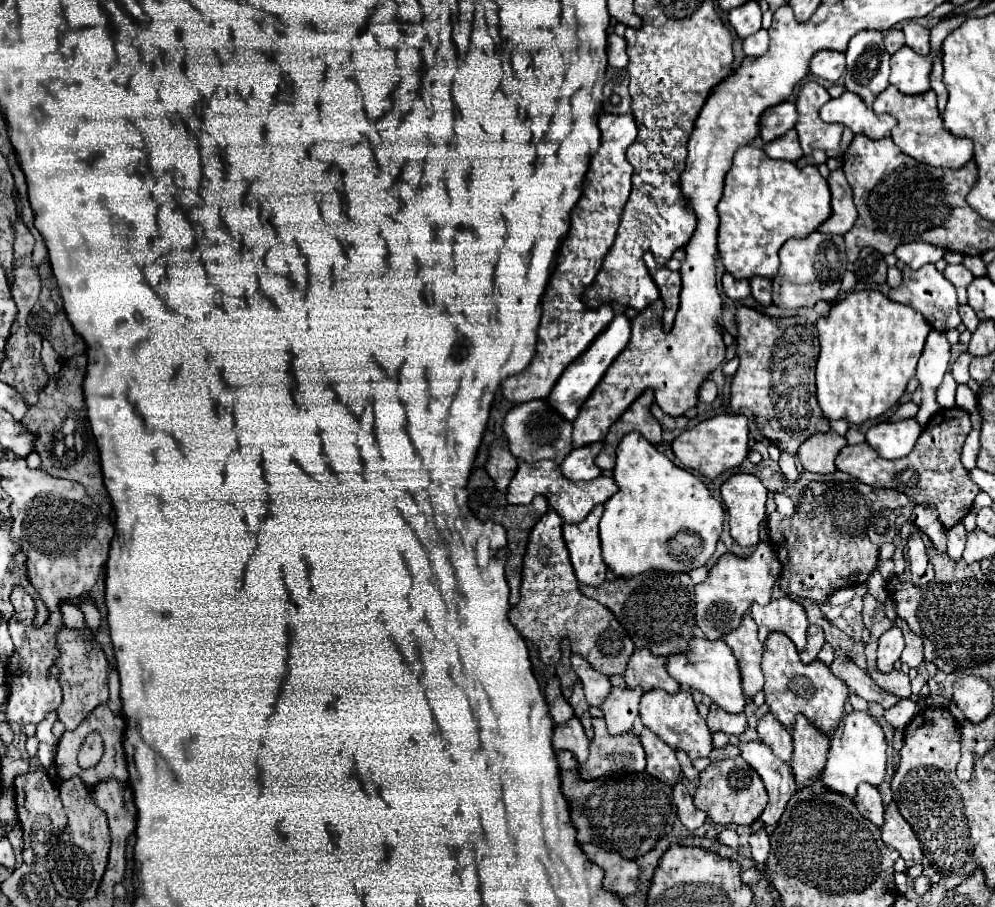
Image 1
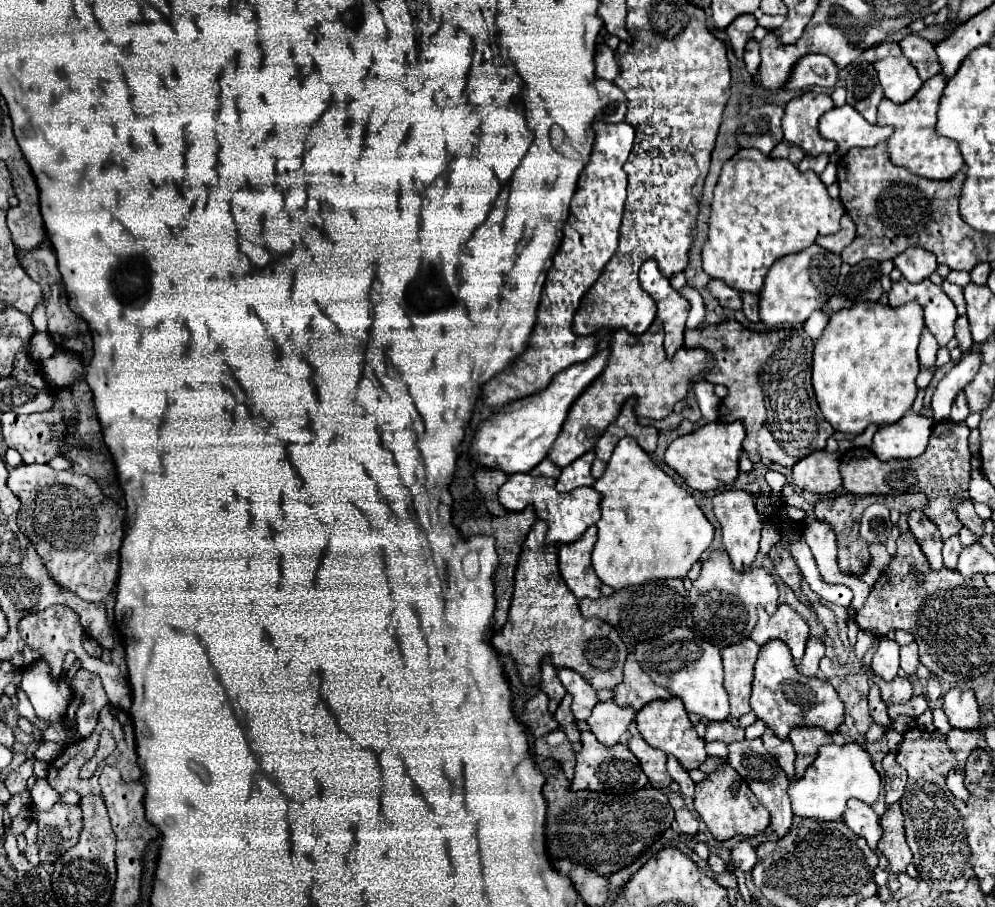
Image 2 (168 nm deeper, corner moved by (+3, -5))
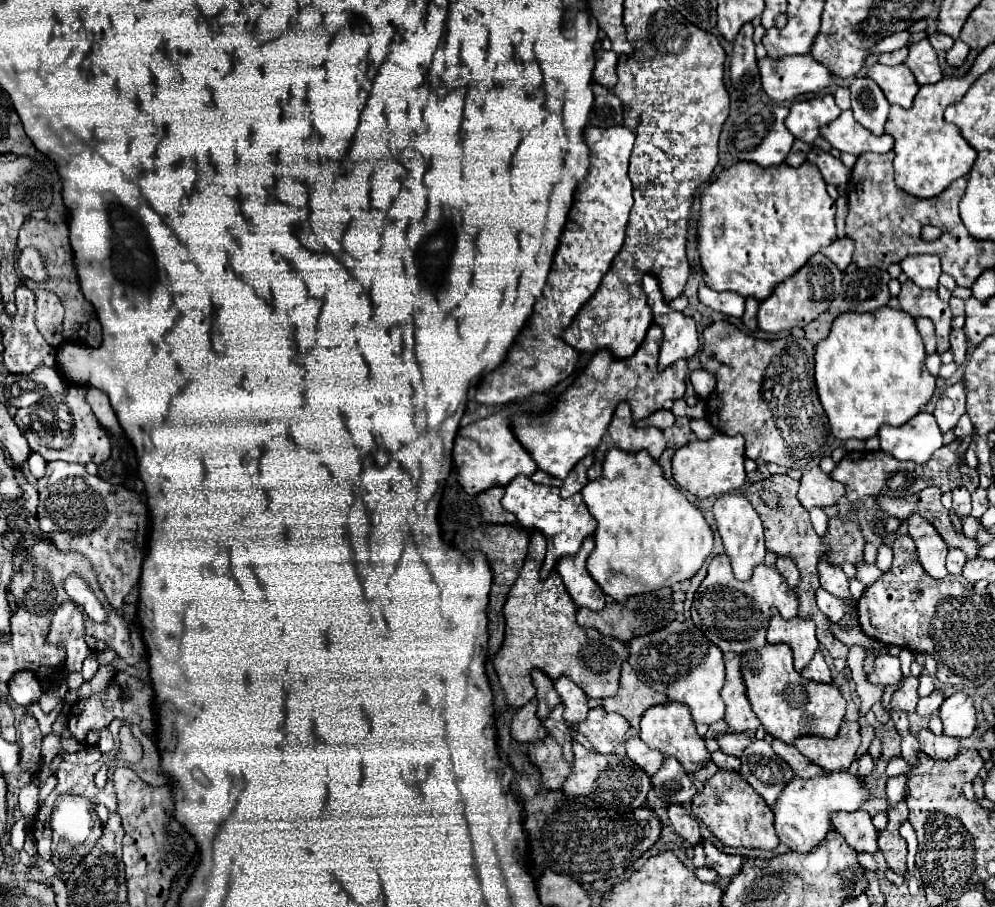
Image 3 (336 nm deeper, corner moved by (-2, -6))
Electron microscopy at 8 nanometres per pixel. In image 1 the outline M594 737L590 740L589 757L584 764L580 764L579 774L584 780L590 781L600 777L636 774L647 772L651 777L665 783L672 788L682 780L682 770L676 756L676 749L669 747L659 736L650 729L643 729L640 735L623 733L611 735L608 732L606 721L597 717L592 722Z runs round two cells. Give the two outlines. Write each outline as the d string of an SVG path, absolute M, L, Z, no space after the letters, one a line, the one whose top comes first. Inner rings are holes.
M603 717L593 719L592 725L594 737L590 740L589 757L579 767L581 778L590 781L600 777L644 772L646 769L646 754L638 735L633 735L631 732L611 735L608 732L607 724Z
M643 729L638 736L646 754L644 772L673 788L682 780L682 770L677 760L676 749L669 747L650 729Z

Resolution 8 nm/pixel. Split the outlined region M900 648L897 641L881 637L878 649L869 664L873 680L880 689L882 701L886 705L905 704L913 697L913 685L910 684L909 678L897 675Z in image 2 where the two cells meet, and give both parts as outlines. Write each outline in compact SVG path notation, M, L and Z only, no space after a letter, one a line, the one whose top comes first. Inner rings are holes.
M881 637L878 649L874 653L872 662L869 664L872 674L880 676L885 682L894 680L899 669L900 648L897 641Z
M872 674L874 682L880 689L881 698L886 705L905 704L912 699L913 685L910 684L908 677L896 675L894 680L885 682L880 676Z

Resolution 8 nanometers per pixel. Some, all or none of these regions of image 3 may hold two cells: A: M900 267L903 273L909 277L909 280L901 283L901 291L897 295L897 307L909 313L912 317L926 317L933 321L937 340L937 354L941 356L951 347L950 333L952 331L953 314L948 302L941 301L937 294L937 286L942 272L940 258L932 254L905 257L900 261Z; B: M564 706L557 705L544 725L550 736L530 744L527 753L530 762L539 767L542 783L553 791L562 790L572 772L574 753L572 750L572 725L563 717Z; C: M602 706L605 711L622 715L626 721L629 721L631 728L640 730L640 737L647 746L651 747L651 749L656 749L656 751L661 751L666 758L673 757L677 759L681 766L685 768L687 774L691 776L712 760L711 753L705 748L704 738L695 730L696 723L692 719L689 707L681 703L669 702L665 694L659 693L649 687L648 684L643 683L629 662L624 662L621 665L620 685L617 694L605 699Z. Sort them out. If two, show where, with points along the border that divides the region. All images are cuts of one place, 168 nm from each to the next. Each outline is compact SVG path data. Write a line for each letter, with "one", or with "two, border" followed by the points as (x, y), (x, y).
A: two, border (909, 280), (912, 280), (921, 288), (933, 288), (936, 290)
B: two, border (550, 736), (560, 745), (562, 755), (571, 764)
C: two, border (668, 702), (653, 704), (640, 717), (640, 729)

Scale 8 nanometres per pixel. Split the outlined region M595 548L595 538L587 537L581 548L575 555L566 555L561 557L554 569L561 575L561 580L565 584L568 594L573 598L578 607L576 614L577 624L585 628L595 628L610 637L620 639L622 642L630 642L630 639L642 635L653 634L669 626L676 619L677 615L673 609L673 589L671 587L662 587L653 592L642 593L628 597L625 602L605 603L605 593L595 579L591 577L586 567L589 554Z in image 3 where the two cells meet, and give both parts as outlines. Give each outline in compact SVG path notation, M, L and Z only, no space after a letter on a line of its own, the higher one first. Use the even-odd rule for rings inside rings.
M587 537L575 555L561 557L554 569L561 575L568 594L578 608L601 611L605 603L605 593L586 567L589 554L595 548L595 538Z
M662 587L653 592L642 593L628 597L625 602L607 603L601 611L591 611L591 609L578 608L576 614L577 624L585 628L595 628L610 637L620 639L622 642L630 642L630 639L642 635L653 634L669 626L676 619L677 615L673 609L673 589Z

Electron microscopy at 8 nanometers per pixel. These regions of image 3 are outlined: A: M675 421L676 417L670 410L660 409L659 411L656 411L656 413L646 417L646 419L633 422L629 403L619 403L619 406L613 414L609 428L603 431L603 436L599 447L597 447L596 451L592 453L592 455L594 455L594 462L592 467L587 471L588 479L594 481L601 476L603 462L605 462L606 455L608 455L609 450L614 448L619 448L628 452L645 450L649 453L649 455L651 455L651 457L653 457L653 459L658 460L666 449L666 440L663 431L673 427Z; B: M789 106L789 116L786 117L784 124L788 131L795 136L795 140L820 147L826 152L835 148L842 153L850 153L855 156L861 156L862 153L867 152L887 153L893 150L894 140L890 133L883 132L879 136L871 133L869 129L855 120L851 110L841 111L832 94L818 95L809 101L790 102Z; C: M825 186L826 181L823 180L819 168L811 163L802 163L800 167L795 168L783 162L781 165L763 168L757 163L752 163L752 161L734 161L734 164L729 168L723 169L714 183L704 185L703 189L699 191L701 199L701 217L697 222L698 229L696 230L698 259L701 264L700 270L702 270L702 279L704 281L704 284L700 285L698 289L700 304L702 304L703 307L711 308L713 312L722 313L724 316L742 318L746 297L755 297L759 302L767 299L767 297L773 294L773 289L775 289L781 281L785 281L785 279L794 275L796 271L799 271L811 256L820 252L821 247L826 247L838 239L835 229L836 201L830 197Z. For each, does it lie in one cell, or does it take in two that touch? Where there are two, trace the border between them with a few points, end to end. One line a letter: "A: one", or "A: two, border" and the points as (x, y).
A: two, border (635, 422), (639, 427), (656, 426), (662, 431)
B: two, border (842, 111), (819, 130), (820, 136), (831, 147)
C: two, border (704, 284), (716, 290), (731, 290), (745, 298)

